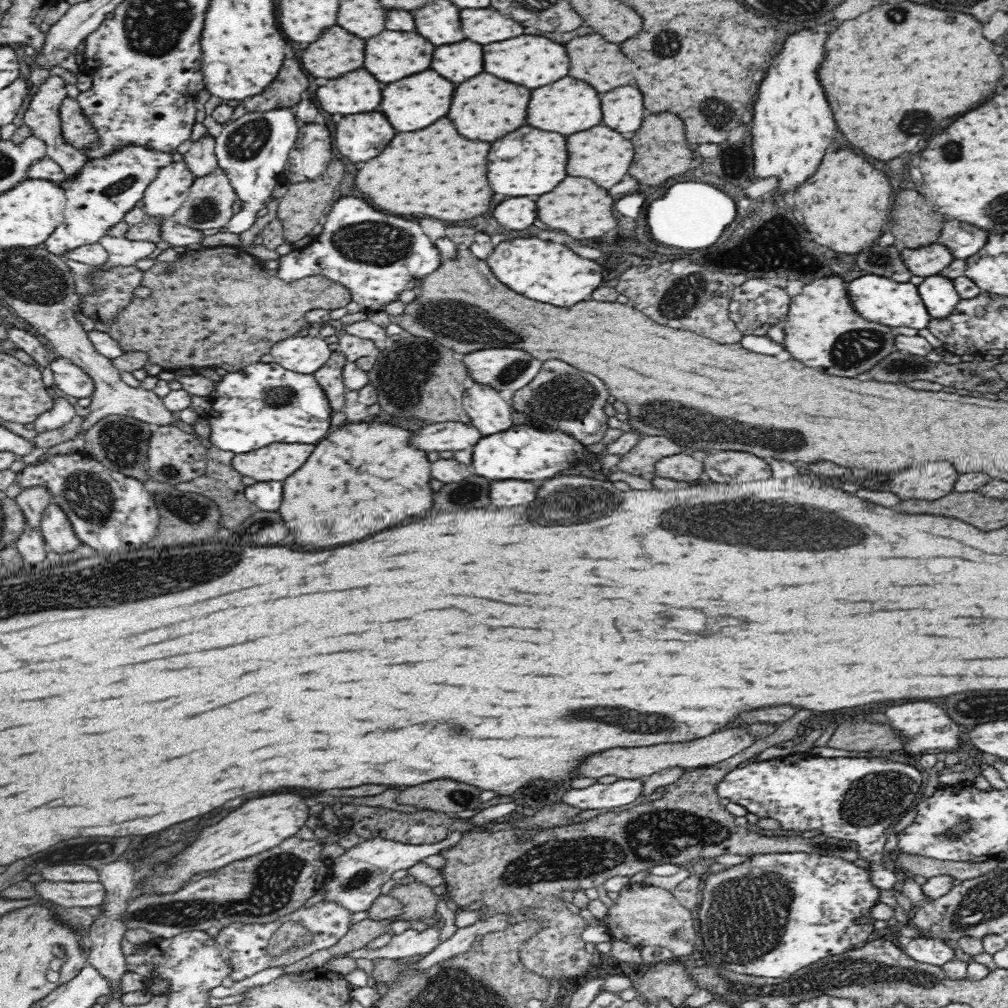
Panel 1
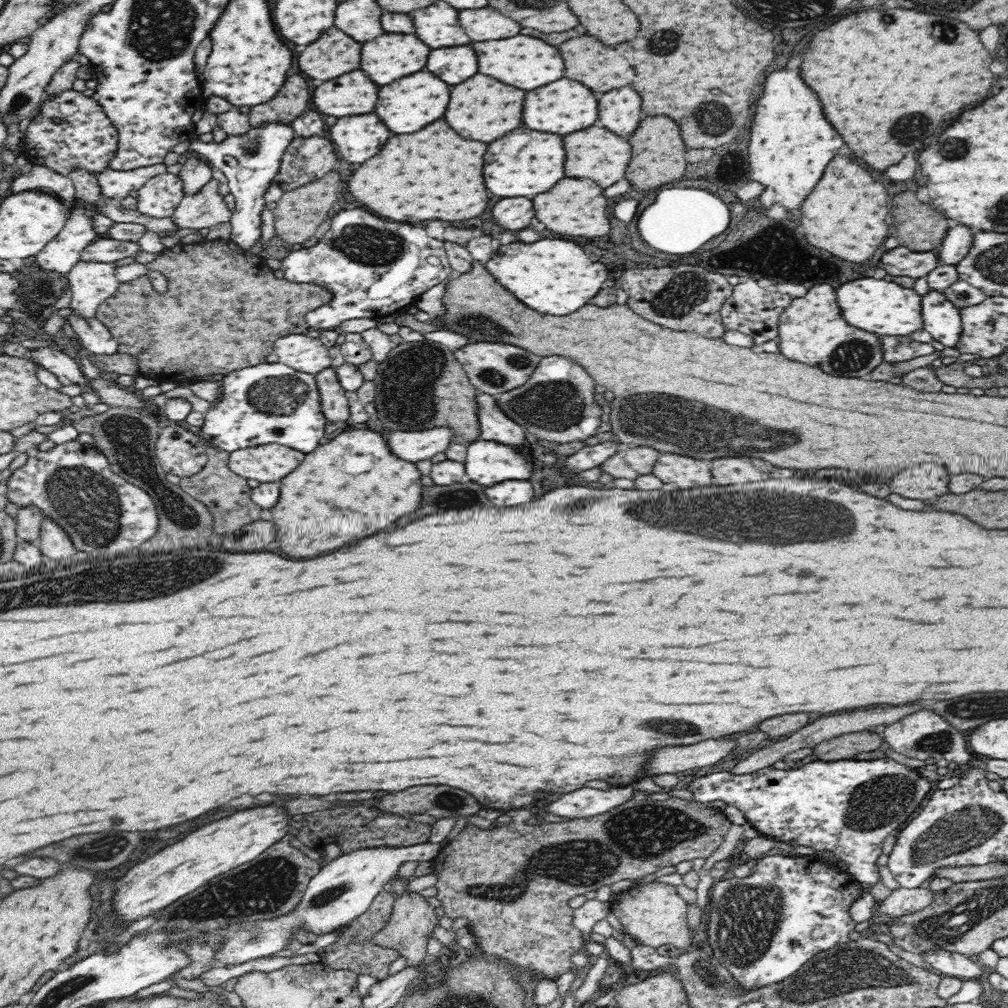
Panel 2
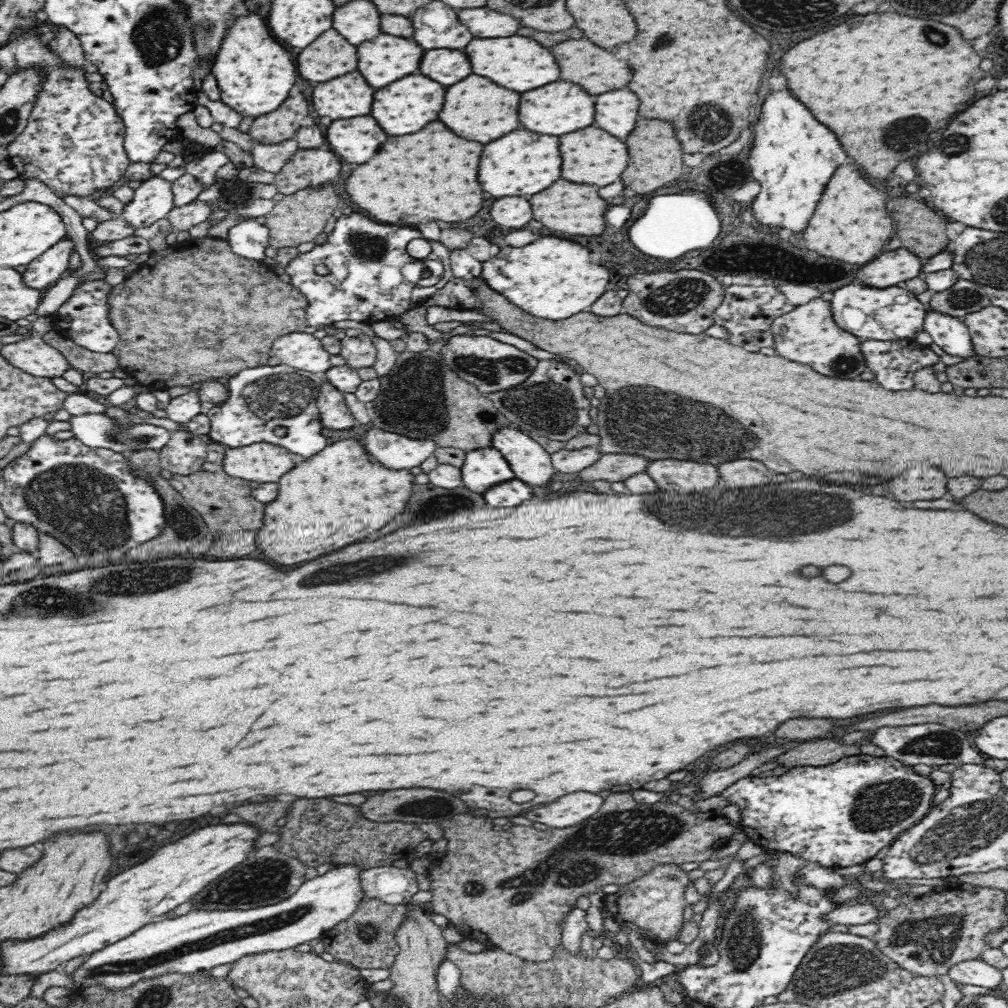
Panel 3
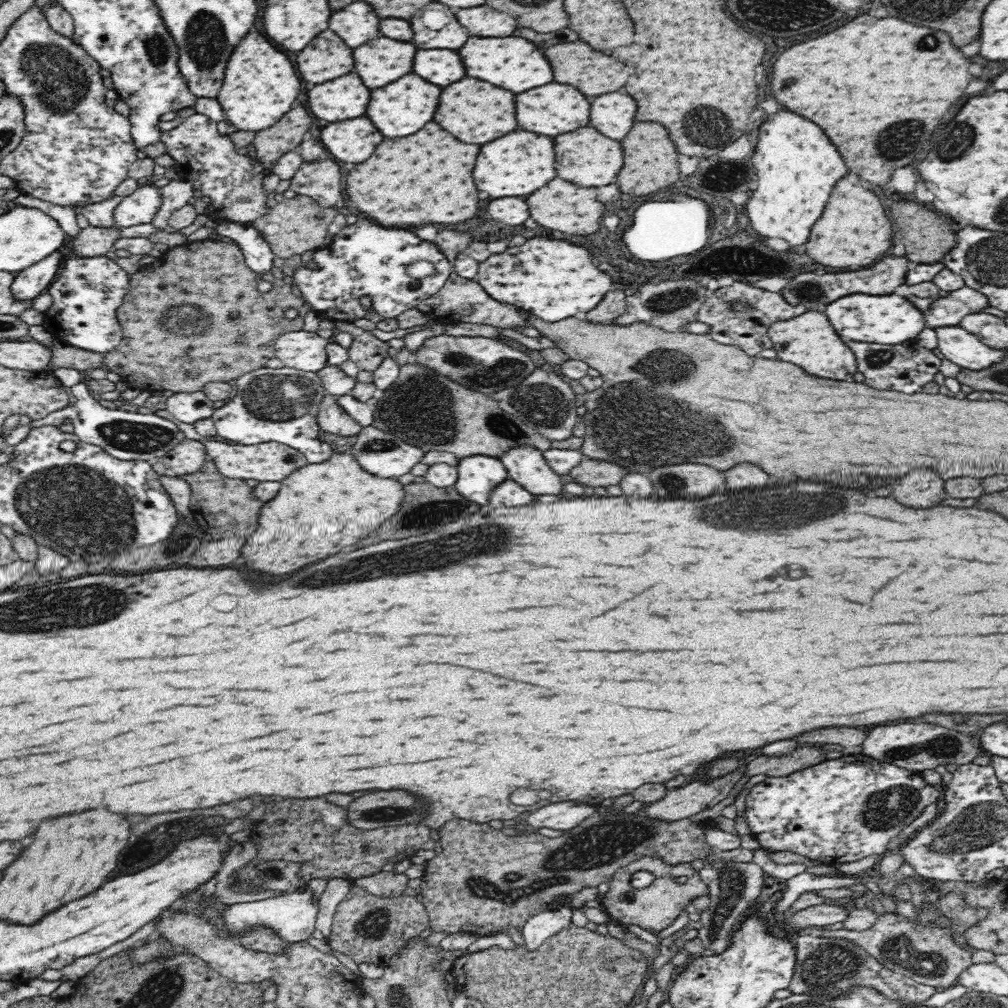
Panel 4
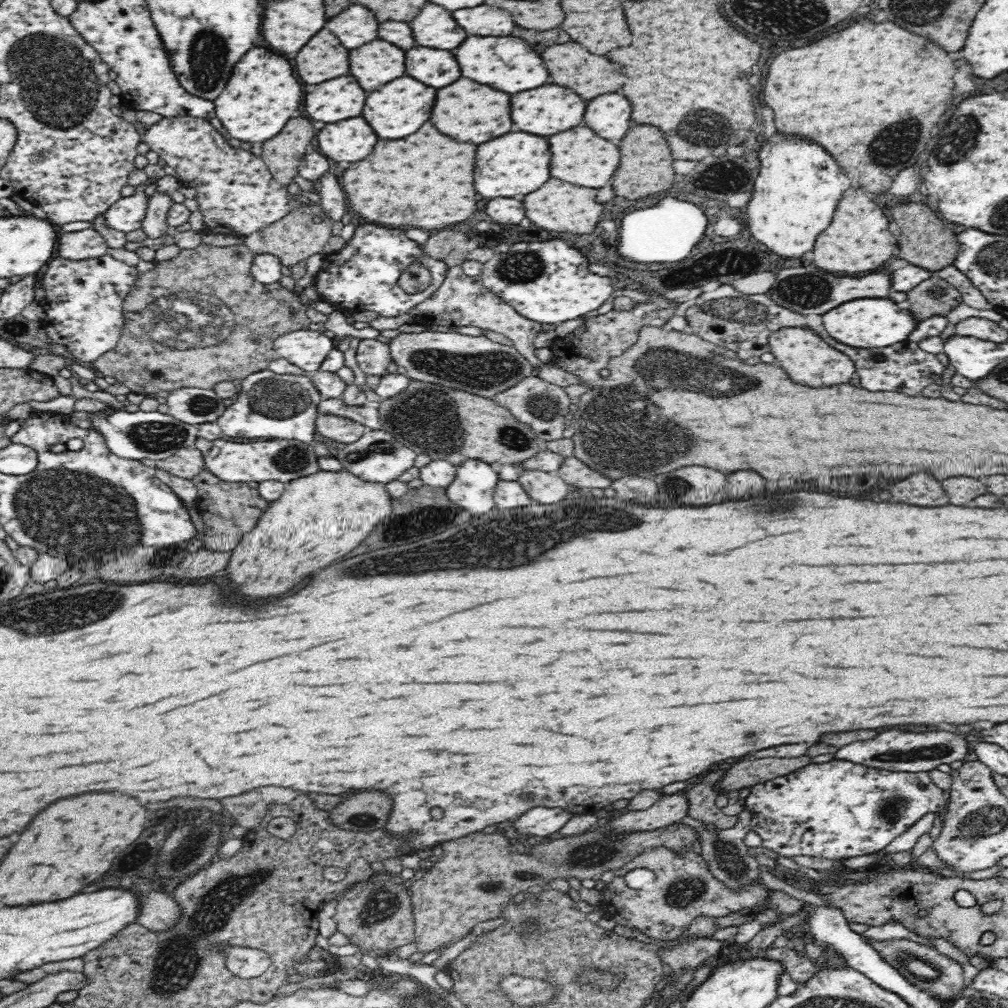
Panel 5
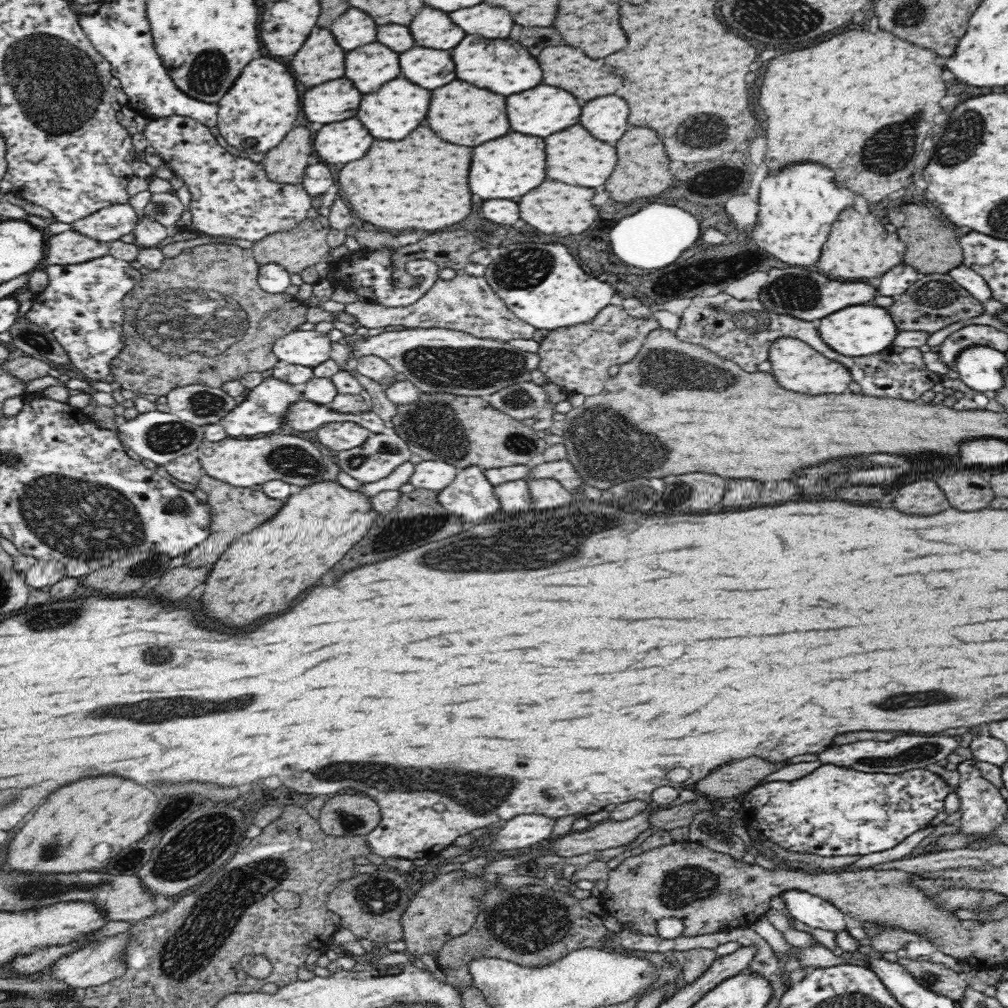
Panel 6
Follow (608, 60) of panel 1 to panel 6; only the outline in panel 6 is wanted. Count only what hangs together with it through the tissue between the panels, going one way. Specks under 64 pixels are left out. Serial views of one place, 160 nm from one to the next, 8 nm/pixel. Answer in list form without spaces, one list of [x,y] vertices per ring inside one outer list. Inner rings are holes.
[[[548,46],[540,52],[538,62],[544,70],[544,84],[570,90],[574,96],[584,98],[584,100],[592,100],[596,98],[596,94],[598,96],[606,96],[606,92],[614,94],[622,84],[622,78],[616,76],[612,70],[608,70],[602,60],[592,60],[574,46]],[[598,70],[608,70],[608,80],[606,76],[598,76]]]

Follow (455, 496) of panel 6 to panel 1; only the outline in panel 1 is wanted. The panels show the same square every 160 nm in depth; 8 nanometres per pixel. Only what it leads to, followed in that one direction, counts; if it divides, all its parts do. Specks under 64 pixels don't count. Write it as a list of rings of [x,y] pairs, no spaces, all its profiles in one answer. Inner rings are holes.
[[[516,424],[496,434],[482,435],[474,446],[474,472],[484,478],[498,480],[542,480],[552,478],[564,468],[586,466],[600,459],[571,434],[557,428],[542,428],[532,424]]]

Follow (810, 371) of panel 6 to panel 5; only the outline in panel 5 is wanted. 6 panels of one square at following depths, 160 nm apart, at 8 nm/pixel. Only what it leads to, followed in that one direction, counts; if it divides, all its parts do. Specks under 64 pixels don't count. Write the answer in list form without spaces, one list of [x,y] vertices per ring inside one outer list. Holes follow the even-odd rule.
[[[786,326],[769,337],[770,352],[775,356],[775,364],[782,366],[790,378],[804,386],[832,386],[846,384],[854,374],[854,362],[842,351],[830,348],[822,335],[802,326]]]

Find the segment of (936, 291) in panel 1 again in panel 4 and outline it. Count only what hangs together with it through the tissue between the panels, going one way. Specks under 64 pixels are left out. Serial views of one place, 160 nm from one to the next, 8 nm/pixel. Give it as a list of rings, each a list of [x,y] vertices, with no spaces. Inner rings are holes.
[[[960,325],[938,326],[934,329],[938,338],[937,347],[946,360],[970,370],[982,370],[1000,362],[1006,349],[992,349],[979,342],[978,338]]]

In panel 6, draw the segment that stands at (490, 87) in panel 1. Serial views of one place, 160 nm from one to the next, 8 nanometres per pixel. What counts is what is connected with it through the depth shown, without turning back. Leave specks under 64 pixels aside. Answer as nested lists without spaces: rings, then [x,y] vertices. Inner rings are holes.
[[[454,80],[432,92],[426,122],[442,140],[474,148],[482,142],[500,138],[510,132],[506,110],[502,112],[502,106],[504,106],[502,96],[492,94],[490,90],[480,90],[476,86],[464,84],[462,80]]]

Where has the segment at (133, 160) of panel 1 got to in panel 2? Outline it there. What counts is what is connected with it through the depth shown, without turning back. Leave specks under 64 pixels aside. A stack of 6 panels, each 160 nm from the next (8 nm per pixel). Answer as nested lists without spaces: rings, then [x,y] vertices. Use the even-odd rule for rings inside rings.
[[[164,163],[131,170],[115,170],[108,167],[95,175],[95,178],[105,200],[121,202],[130,197],[130,192],[140,191],[152,178],[164,172],[167,172],[167,165]],[[77,202],[70,207],[69,218],[64,223],[61,232],[47,243],[47,246],[34,258],[42,269],[52,270],[67,274],[68,270],[76,264],[80,258],[80,252],[86,249],[92,242],[100,237],[94,230],[93,217],[96,214],[104,214],[98,205],[94,203]]]

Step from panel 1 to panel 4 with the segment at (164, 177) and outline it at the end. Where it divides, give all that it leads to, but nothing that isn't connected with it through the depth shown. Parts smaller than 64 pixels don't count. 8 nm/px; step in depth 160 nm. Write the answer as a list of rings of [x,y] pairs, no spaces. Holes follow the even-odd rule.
[[[148,182],[126,196],[114,210],[115,224],[121,228],[150,224],[162,208],[162,188]]]

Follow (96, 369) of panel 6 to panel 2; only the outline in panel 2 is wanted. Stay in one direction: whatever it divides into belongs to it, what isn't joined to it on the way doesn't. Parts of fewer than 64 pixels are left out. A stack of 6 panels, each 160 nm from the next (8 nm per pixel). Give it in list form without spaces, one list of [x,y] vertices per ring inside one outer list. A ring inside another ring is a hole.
[[[70,314],[70,324],[75,334],[81,340],[81,344],[91,353],[96,355],[113,355],[118,353],[118,342],[114,340],[112,333],[95,318],[85,320]]]

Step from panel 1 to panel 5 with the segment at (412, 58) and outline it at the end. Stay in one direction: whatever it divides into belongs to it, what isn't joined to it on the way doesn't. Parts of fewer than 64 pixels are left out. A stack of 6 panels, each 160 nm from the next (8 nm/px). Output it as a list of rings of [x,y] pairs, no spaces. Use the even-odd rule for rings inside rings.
[[[374,40],[360,50],[364,52],[350,52],[350,74],[366,92],[374,92],[382,84],[400,78],[406,72],[406,52],[390,42]]]

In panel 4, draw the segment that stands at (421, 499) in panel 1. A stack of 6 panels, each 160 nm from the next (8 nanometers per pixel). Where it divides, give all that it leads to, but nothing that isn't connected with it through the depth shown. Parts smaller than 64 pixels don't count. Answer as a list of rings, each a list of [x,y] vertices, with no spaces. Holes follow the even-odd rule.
[[[334,452],[326,462],[306,464],[290,474],[274,500],[263,503],[256,532],[246,540],[242,554],[246,568],[284,576],[312,560],[322,560],[364,540],[400,510],[404,486],[396,478],[378,478],[362,470],[348,452]]]

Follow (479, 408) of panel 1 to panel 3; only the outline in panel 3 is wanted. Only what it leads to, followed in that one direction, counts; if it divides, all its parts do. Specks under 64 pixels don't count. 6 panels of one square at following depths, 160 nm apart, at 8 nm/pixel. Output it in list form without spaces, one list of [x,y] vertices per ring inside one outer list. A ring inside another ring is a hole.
[[[514,425],[496,428],[490,442],[508,460],[518,480],[544,486],[558,477],[554,476],[551,455],[520,428]]]

